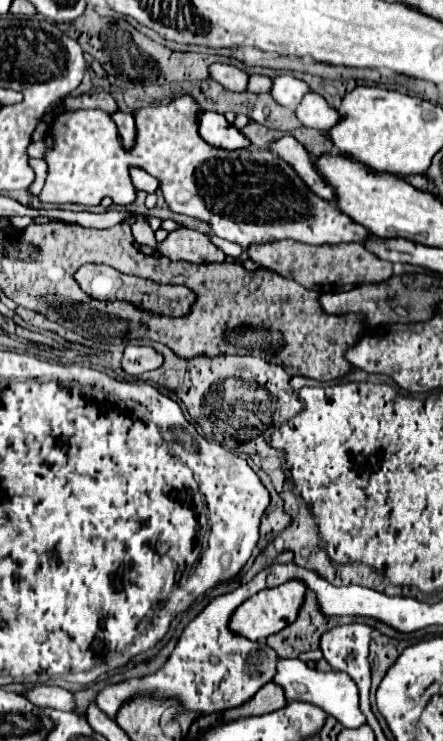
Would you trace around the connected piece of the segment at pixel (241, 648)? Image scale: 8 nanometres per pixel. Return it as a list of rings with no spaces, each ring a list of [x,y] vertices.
[[[272,564],[268,566],[266,570],[262,570],[260,574],[256,574],[250,582],[242,584],[240,588],[224,594],[224,596],[218,596],[214,598],[182,632],[174,652],[170,654],[168,662],[152,676],[146,676],[144,680],[128,680],[128,682],[122,682],[122,684],[110,684],[106,686],[98,696],[96,696],[96,706],[114,720],[114,716],[118,714],[118,708],[122,708],[122,704],[126,700],[132,700],[132,698],[138,698],[138,696],[146,696],[146,698],[152,698],[152,700],[176,700],[184,710],[192,710],[200,716],[206,716],[206,714],[214,714],[218,710],[228,710],[228,708],[236,708],[238,704],[246,704],[246,700],[250,700],[250,696],[254,696],[254,692],[258,692],[258,688],[262,688],[262,684],[268,684],[274,680],[274,672],[276,672],[276,664],[278,664],[278,654],[274,652],[274,648],[270,648],[268,644],[264,642],[250,642],[246,640],[244,636],[238,636],[230,630],[230,618],[234,614],[234,610],[242,604],[242,600],[248,600],[252,598],[256,592],[264,590],[264,588],[272,588],[272,586],[280,586],[284,584],[286,580],[290,578],[298,578],[302,582],[308,584],[310,588],[310,576],[318,576],[316,572],[312,570],[306,570],[302,566],[296,566],[296,564]]]

